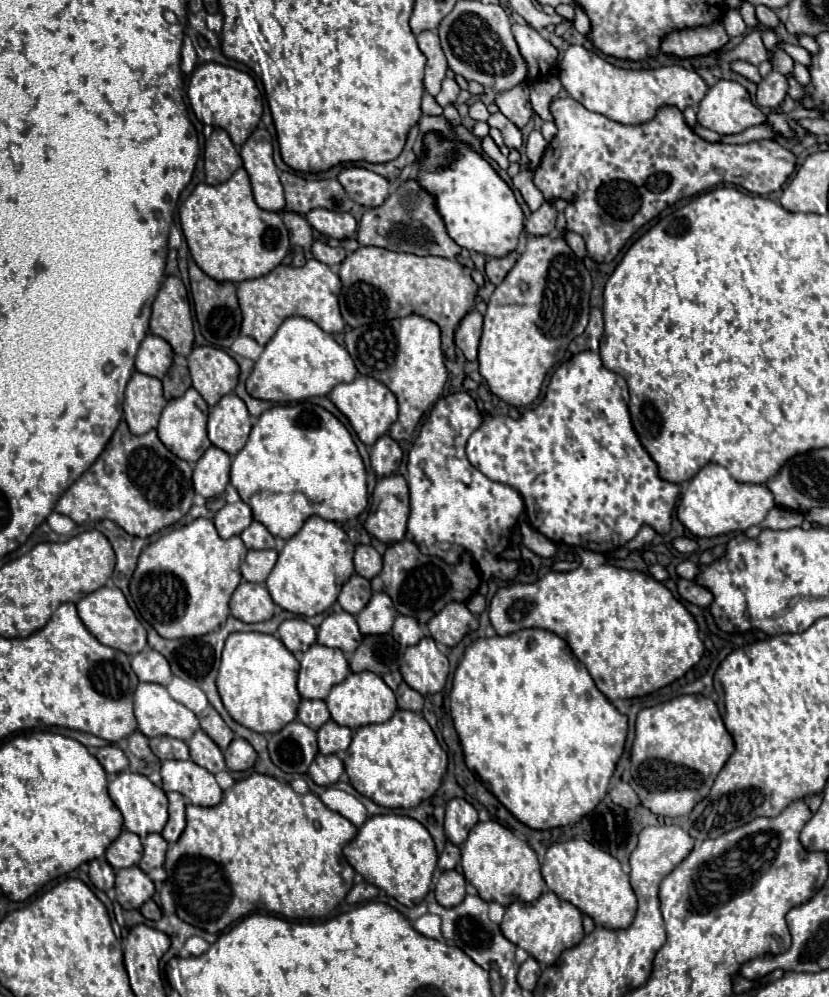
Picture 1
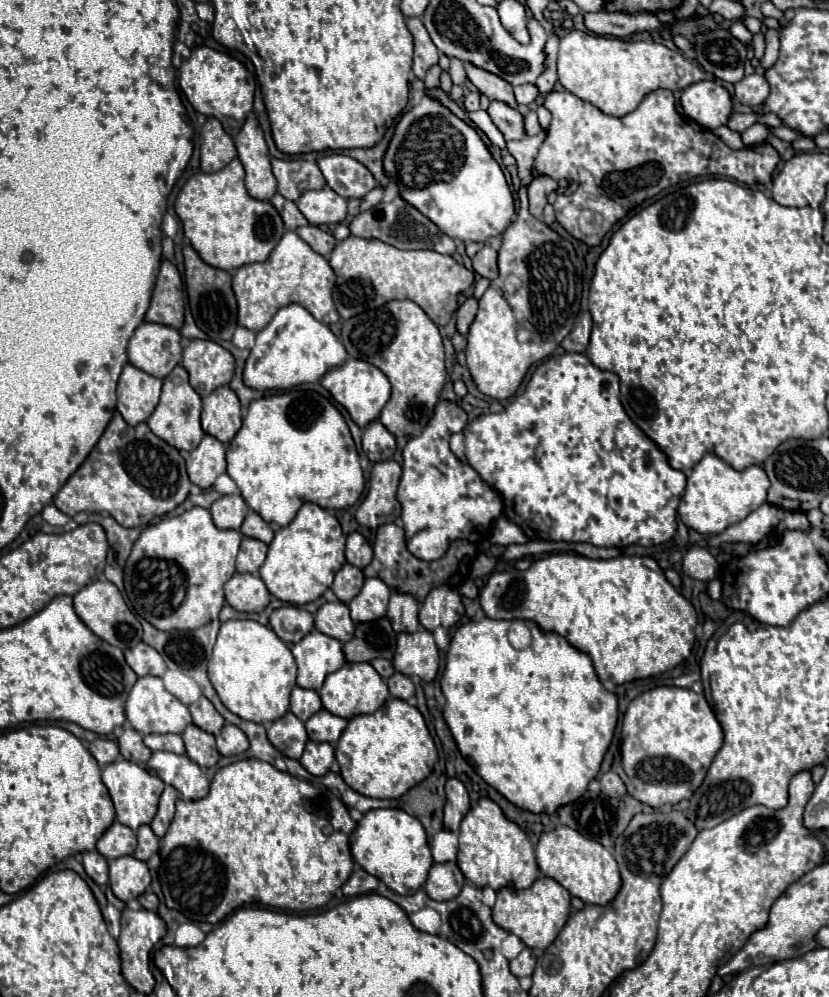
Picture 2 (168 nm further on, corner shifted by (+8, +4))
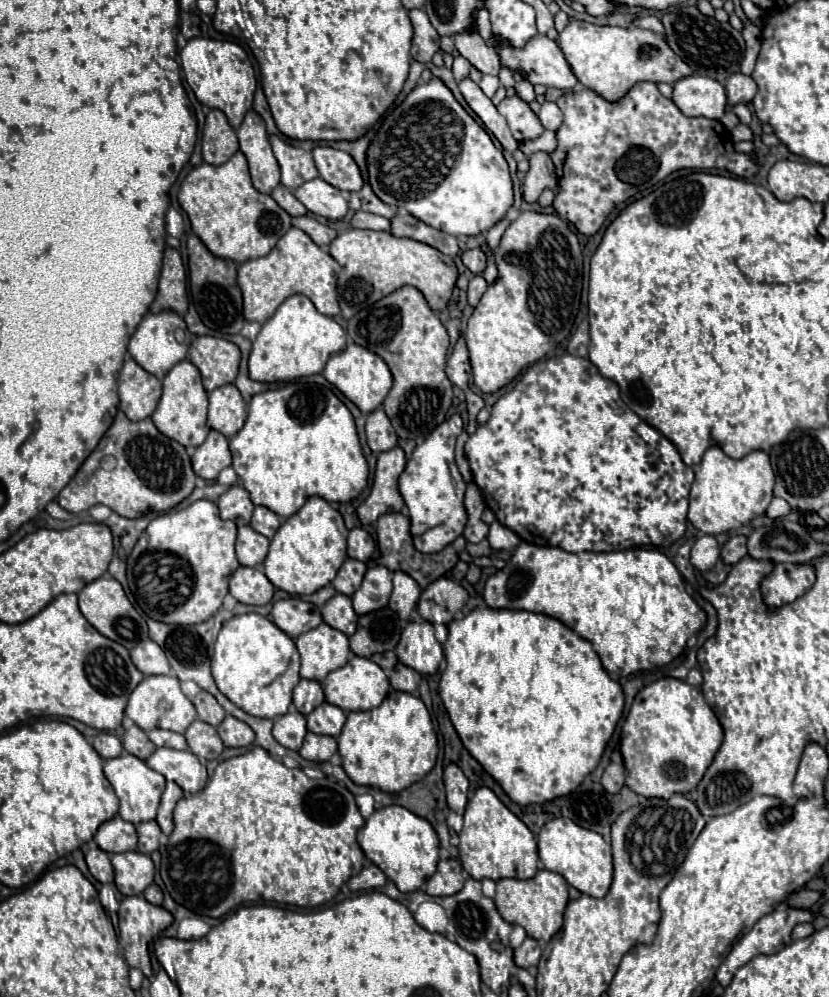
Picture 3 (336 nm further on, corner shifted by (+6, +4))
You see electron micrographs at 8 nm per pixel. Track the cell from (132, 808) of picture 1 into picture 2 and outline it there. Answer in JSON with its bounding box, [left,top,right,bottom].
[103,760,165,830]

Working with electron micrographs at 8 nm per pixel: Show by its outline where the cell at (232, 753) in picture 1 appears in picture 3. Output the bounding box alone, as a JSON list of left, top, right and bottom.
[217,716,255,748]

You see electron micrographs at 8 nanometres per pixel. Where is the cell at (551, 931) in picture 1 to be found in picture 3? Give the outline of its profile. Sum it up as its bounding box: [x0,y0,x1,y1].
[495,870,569,942]

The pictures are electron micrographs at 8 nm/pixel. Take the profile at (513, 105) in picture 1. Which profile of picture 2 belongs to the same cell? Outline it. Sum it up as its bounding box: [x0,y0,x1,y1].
[465,64,517,108]

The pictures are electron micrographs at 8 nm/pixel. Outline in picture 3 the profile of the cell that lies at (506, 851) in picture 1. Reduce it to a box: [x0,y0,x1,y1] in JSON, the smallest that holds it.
[459,788,539,880]

